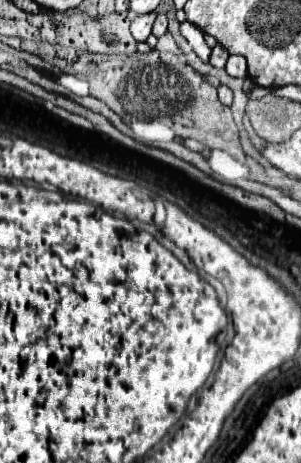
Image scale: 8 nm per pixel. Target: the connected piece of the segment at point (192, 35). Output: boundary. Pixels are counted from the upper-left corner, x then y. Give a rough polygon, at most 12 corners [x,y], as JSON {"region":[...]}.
{"region":[[190,22],[180,24],[180,32],[192,50],[206,62],[210,48],[204,34]]}

